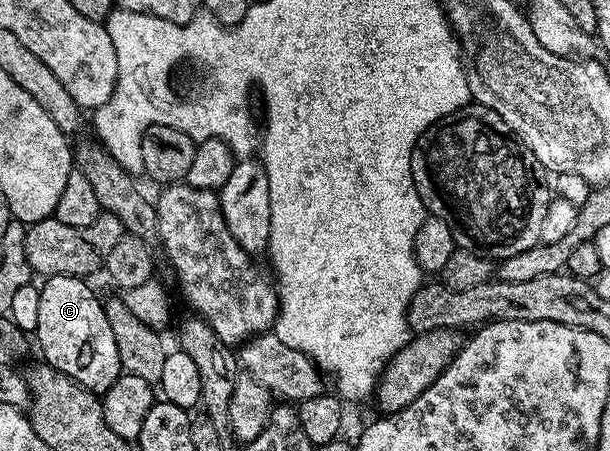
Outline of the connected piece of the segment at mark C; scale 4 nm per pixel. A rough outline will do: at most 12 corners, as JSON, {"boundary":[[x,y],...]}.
{"boundary":[[77,275],[40,287],[41,358],[89,391],[123,374],[103,300]]}

